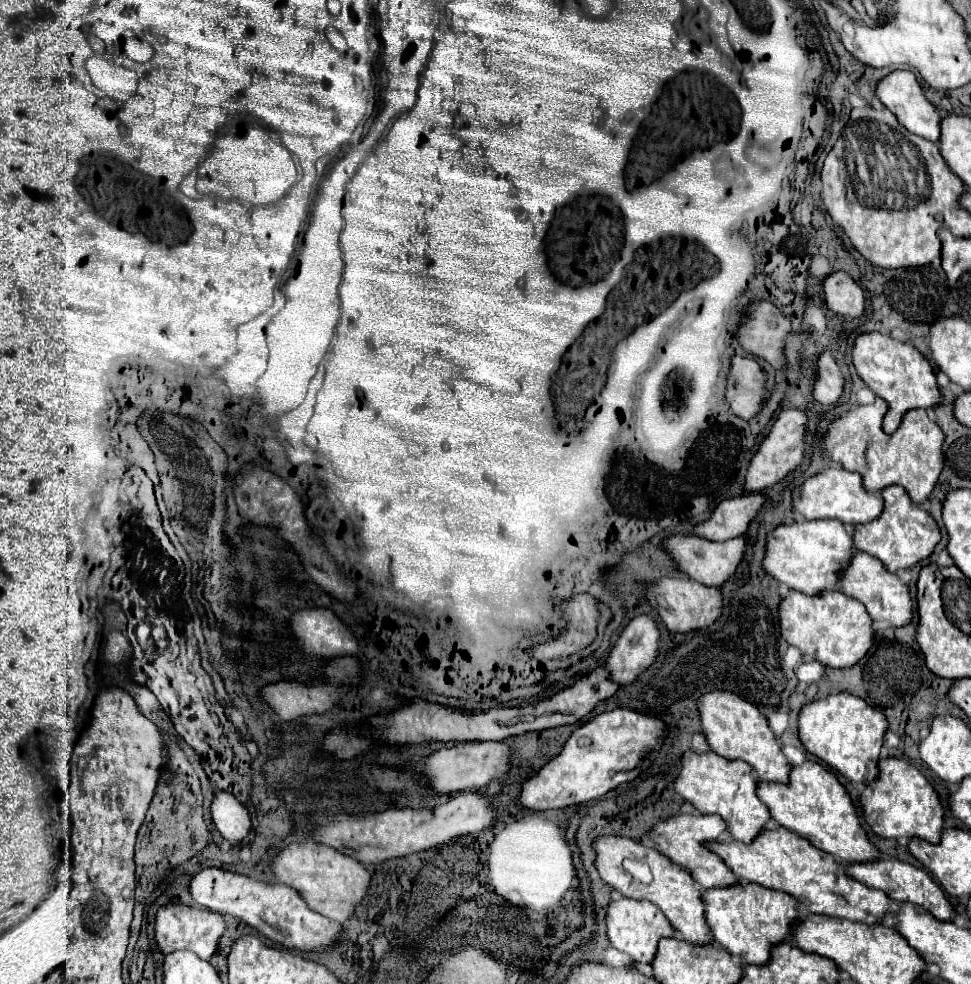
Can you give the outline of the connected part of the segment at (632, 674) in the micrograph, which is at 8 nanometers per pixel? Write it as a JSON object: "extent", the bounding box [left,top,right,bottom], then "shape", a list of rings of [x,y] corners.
{"extent":[603,614,659,684],"shape":[[[641,614],[635,616],[621,632],[611,648],[603,668],[615,684],[631,684],[655,658],[659,630],[655,620]]]}

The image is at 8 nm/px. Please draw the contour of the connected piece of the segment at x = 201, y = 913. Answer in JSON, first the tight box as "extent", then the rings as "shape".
{"extent":[155,904,225,960],"shape":[[[167,904],[157,910],[157,918],[155,918],[155,942],[163,954],[169,954],[175,950],[191,950],[199,958],[209,960],[217,950],[217,940],[221,938],[223,930],[225,930],[223,916],[201,906]]]}

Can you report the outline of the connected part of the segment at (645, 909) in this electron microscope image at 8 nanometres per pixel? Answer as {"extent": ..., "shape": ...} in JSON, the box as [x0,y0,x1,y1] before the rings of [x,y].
{"extent":[605,898,673,964],"shape":[[[621,898],[617,902],[611,902],[605,914],[605,926],[607,926],[607,938],[613,948],[629,954],[635,962],[649,964],[657,950],[657,940],[673,936],[673,926],[665,918],[665,914],[653,906],[651,902],[637,902],[629,898]]]}

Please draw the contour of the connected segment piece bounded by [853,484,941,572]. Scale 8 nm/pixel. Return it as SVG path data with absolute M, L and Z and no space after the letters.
M895 484L887 486L887 488L883 488L881 494L883 494L883 502L885 502L881 516L867 524L855 524L853 546L857 550L867 552L867 554L875 556L877 560L881 560L881 564L889 572L897 572L901 568L911 568L913 564L917 564L919 560L927 558L933 552L937 542L941 540L939 528L925 510L917 508L909 500L909 496L905 496L905 490L901 486L895 486Z

